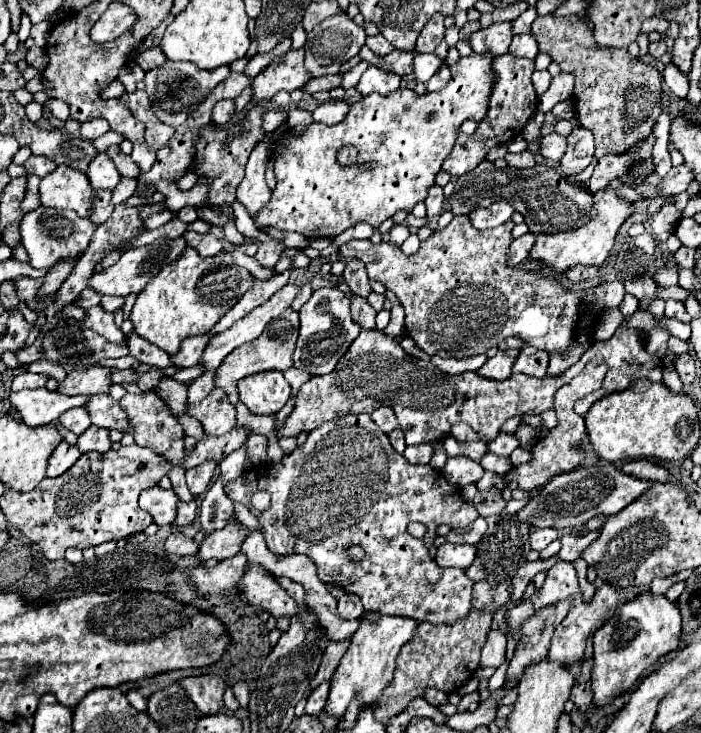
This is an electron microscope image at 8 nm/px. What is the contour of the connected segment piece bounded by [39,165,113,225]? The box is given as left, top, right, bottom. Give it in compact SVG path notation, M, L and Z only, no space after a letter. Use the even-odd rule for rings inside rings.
M59 165L53 173L41 179L39 197L43 207L73 209L79 217L89 217L97 225L113 211L111 191L91 189L87 175L67 165Z

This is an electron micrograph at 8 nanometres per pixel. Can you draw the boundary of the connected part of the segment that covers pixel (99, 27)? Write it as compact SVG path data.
M111 3L107 11L93 25L91 37L119 37L129 25L135 23L135 13L123 3Z

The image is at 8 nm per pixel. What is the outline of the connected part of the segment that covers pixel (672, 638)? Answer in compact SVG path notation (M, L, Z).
M639 595L629 603L623 603L617 611L617 619L607 619L593 635L593 705L605 707L619 693L631 689L637 679L653 667L663 655L671 653L679 645L681 615L675 603L665 595Z

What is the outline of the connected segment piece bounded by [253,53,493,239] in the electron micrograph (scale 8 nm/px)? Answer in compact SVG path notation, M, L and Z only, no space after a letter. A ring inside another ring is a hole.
M471 53L469 57L461 57L451 67L449 83L435 93L417 95L413 89L399 87L395 93L387 97L367 95L359 103L351 105L345 119L337 125L323 125L311 123L301 133L287 129L283 137L271 149L271 157L275 157L275 177L277 187L257 217L253 217L255 227L265 229L281 229L281 231L295 231L307 239L327 237L333 239L345 229L365 221L371 227L379 227L385 219L393 217L397 211L411 213L415 203L423 201L427 189L435 183L435 175L441 169L443 159L451 153L455 143L455 131L461 127L465 119L481 121L487 111L487 99L491 89L491 55ZM343 145L351 145L357 149L357 163L355 165L341 165L337 161L337 153Z

